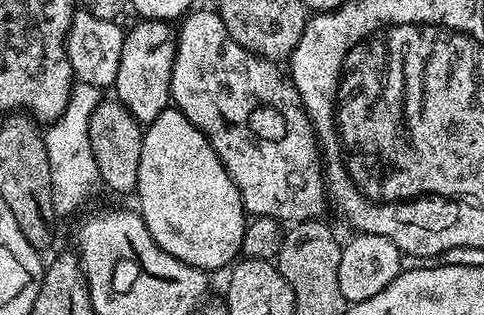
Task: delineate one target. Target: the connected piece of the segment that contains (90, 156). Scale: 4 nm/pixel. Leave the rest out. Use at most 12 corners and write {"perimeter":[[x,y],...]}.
{"perimeter":[[74,82],[44,132],[53,208],[98,182],[88,123],[102,88]]}

